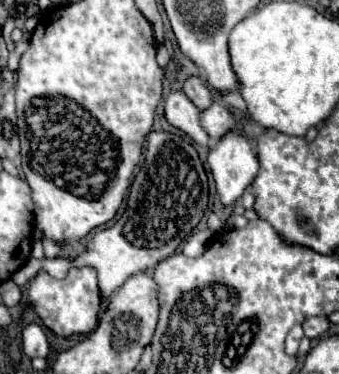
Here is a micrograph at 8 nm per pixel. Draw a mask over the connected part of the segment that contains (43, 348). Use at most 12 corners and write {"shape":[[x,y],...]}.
{"shape":[[39,324],[23,330],[23,348],[29,358],[49,356],[49,340]]}

